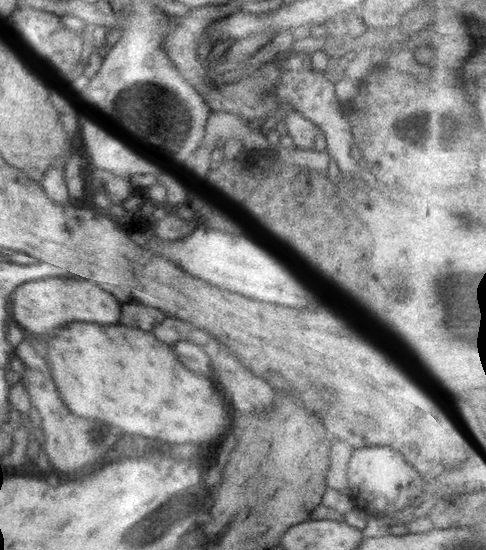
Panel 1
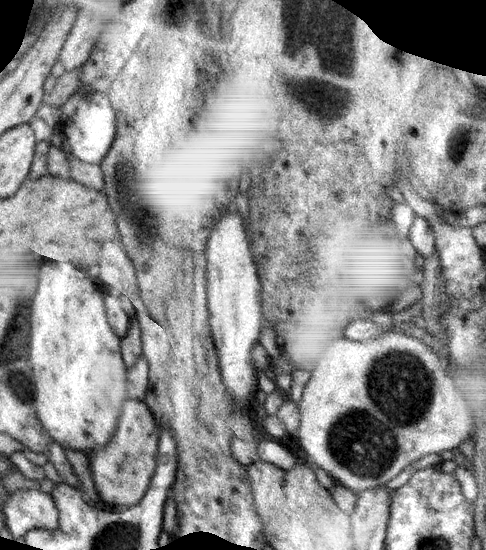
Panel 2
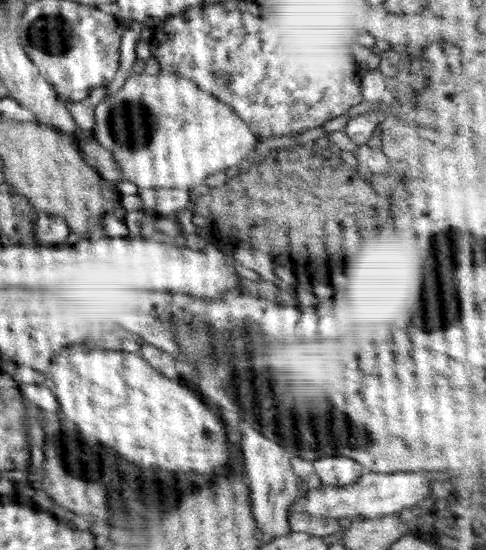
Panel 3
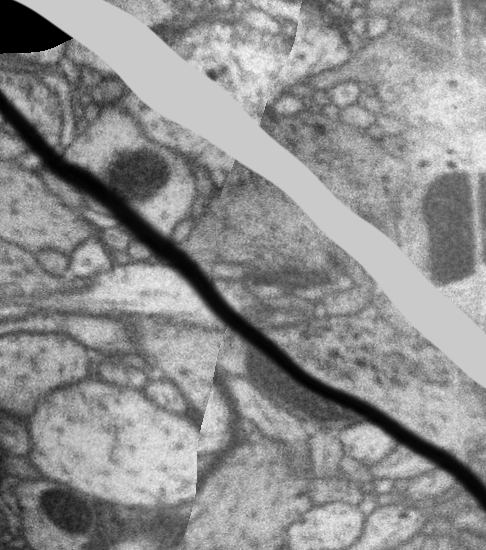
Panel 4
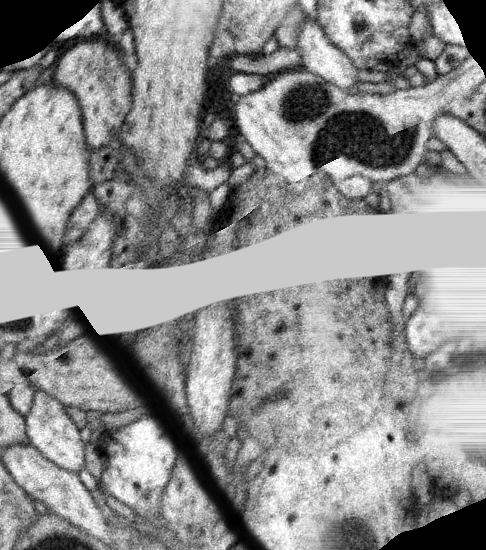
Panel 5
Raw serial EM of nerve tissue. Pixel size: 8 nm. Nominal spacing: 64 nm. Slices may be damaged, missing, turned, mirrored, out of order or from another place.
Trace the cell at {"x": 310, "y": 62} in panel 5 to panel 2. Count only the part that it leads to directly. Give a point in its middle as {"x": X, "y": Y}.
{"x": 369, "y": 521}

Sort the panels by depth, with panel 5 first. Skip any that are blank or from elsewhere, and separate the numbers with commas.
5, 1, 2, 4, 3

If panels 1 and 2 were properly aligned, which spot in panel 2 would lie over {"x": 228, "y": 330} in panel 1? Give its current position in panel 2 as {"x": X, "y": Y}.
{"x": 172, "y": 320}

